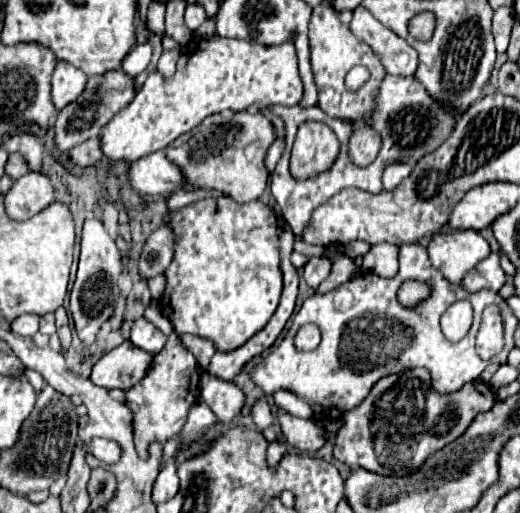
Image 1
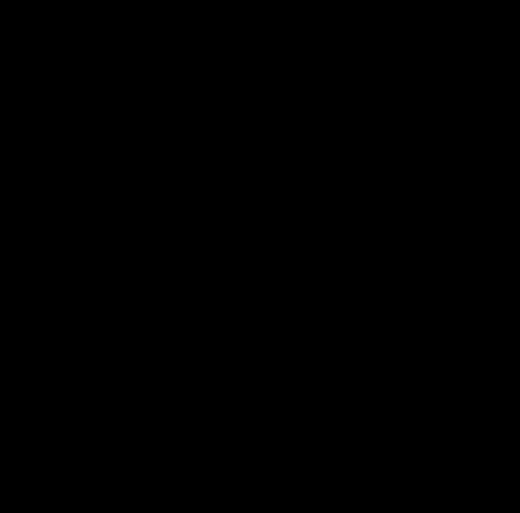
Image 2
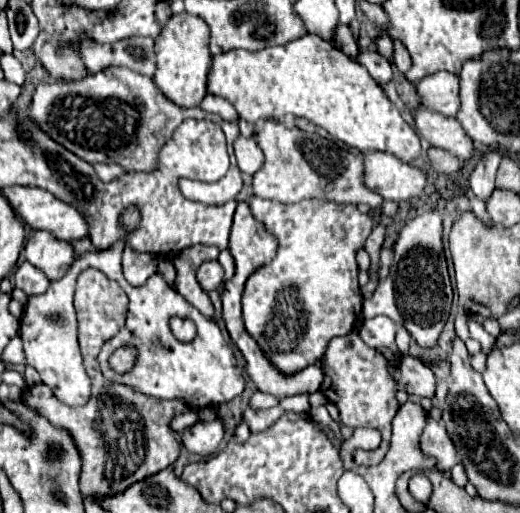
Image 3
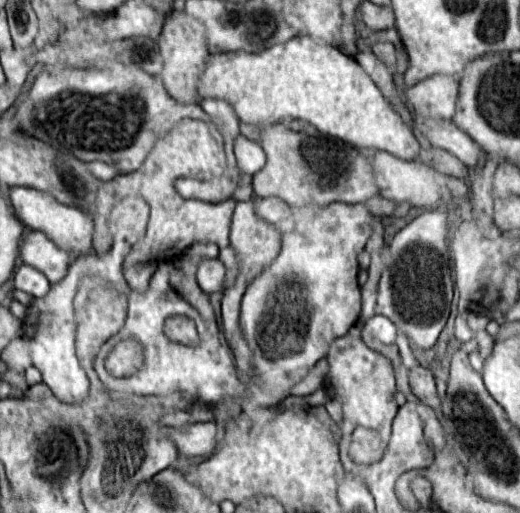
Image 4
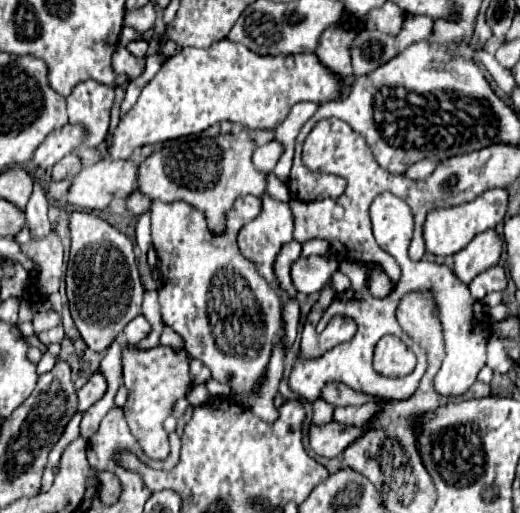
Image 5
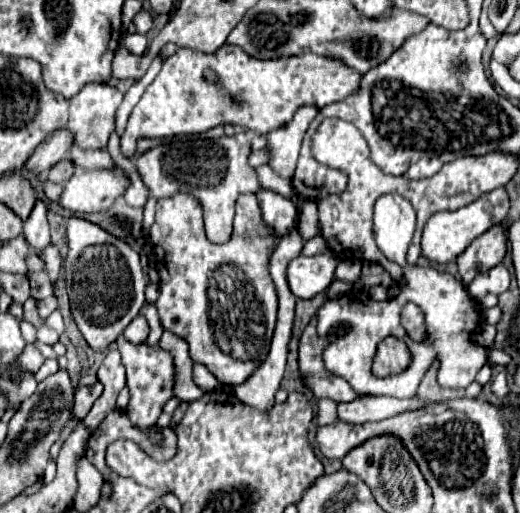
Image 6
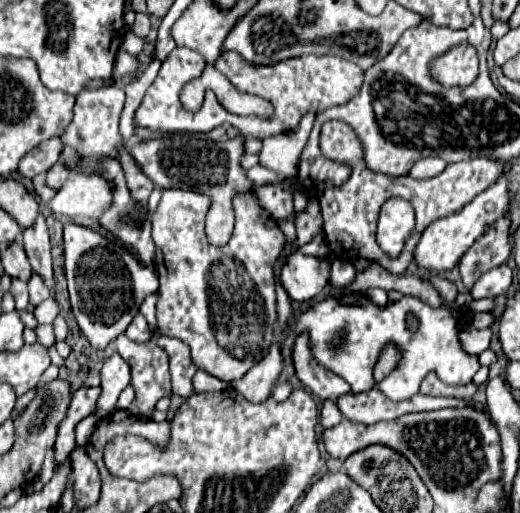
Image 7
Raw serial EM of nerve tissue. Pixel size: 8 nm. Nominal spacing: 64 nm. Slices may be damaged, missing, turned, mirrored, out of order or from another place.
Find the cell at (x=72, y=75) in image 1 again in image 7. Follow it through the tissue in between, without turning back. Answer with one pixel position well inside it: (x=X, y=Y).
(x=94, y=133)

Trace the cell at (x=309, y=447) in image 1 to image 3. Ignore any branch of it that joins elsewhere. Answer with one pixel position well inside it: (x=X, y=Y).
(x=203, y=439)

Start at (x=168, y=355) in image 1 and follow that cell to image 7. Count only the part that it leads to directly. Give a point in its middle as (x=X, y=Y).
(x=150, y=376)

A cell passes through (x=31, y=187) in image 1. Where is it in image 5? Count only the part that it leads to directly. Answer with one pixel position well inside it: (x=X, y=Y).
(x=5, y=220)

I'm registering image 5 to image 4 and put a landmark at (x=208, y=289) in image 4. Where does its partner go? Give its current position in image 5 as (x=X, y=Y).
(x=311, y=289)

